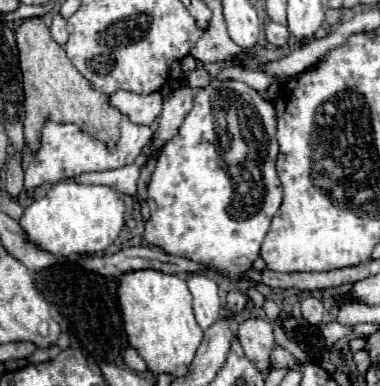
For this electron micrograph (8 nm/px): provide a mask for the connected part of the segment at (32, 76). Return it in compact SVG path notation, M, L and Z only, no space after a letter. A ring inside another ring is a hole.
M41 18L25 20L17 30L17 46L19 46L19 64L23 72L23 90L25 90L25 142L37 152L41 146L41 128L45 122L55 124L77 124L85 134L95 136L105 142L107 148L115 148L119 140L119 122L121 114L113 110L103 92L97 92L81 78L79 70L69 62L65 50L53 42L49 28Z

